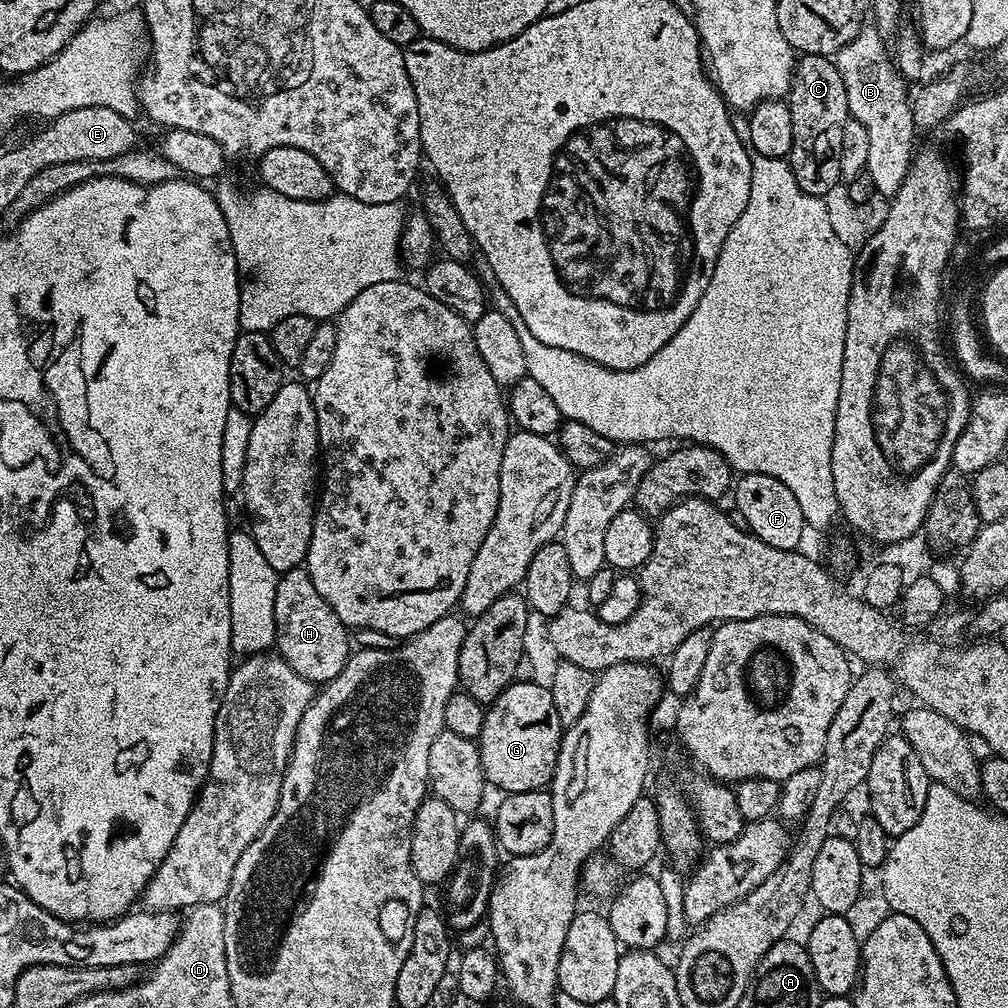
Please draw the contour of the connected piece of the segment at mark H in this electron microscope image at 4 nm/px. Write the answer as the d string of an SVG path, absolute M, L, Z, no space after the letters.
M307 567L291 568L283 573L278 582L278 594L274 594L274 622L276 623L276 642L274 645L278 655L291 666L294 674L302 674L313 686L323 686L329 680L342 674L342 666L346 666L350 655L350 632L346 625L330 610L326 598L318 594L314 582L310 578Z

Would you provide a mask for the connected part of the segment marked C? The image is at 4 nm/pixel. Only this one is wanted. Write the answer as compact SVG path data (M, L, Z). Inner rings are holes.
M801 55L792 74L792 86L788 89L786 103L790 118L794 121L794 142L786 157L800 189L811 196L823 198L828 191L841 183L840 159L842 158L842 130L850 119L847 108L846 89L835 63L827 56Z

